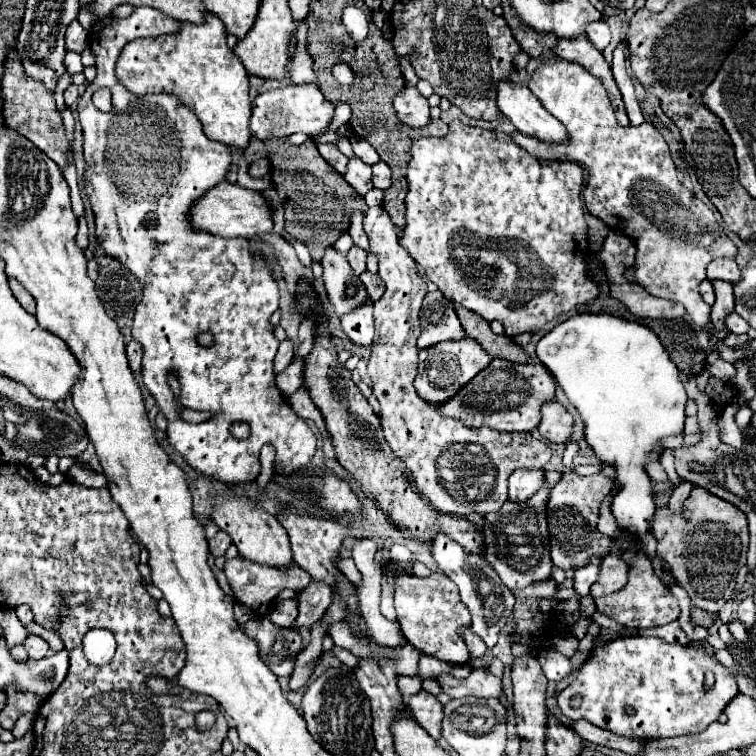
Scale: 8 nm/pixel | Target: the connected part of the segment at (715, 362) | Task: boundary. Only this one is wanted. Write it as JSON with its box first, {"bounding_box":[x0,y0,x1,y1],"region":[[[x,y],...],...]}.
{"bounding_box":[707,353,735,381],"region":[[[709,353],[707,357],[707,371],[711,375],[715,375],[717,379],[725,379],[725,381],[731,381],[735,377],[735,367],[727,361],[723,361],[717,353]]]}

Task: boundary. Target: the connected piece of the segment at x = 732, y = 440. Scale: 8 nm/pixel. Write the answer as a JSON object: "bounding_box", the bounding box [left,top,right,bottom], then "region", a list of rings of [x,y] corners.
{"bounding_box":[719,405,743,449],"region":[[[729,405],[723,411],[723,415],[719,417],[719,435],[721,435],[723,443],[727,443],[727,445],[731,445],[735,449],[741,449],[743,433],[735,423],[735,413],[737,413],[737,405]]]}

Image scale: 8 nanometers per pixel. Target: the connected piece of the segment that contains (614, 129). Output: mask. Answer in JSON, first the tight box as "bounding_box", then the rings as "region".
{"bounding_box":[511,57,737,329],"region":[[[549,57],[535,69],[527,87],[533,89],[533,95],[539,97],[541,105],[565,125],[569,139],[567,145],[543,145],[537,139],[527,137],[519,131],[511,133],[511,139],[537,159],[555,161],[557,151],[561,151],[565,159],[583,165],[587,169],[587,185],[583,189],[585,207],[609,229],[627,235],[635,243],[637,249],[633,263],[635,283],[639,283],[643,289],[647,289],[647,293],[655,297],[681,303],[691,315],[691,319],[705,329],[711,311],[711,307],[703,303],[699,293],[699,283],[705,279],[705,267],[717,257],[737,257],[737,247],[723,229],[717,229],[713,211],[681,185],[681,181],[677,179],[677,169],[671,159],[669,147],[661,137],[661,133],[651,123],[641,123],[637,127],[621,127],[615,119],[603,83],[597,77],[593,77],[587,69],[583,69],[579,63],[565,61],[561,57]]]}

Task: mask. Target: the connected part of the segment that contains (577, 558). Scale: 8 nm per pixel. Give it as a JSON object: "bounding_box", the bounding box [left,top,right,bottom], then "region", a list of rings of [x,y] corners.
{"bounding_box":[547,471,619,571],"region":[[[569,471],[551,489],[551,497],[547,503],[547,521],[551,525],[551,559],[555,567],[563,571],[579,569],[587,565],[591,557],[605,557],[607,553],[619,551],[619,543],[615,539],[597,531],[601,501],[611,493],[613,487],[615,481],[603,473],[579,475],[575,471]]]}

